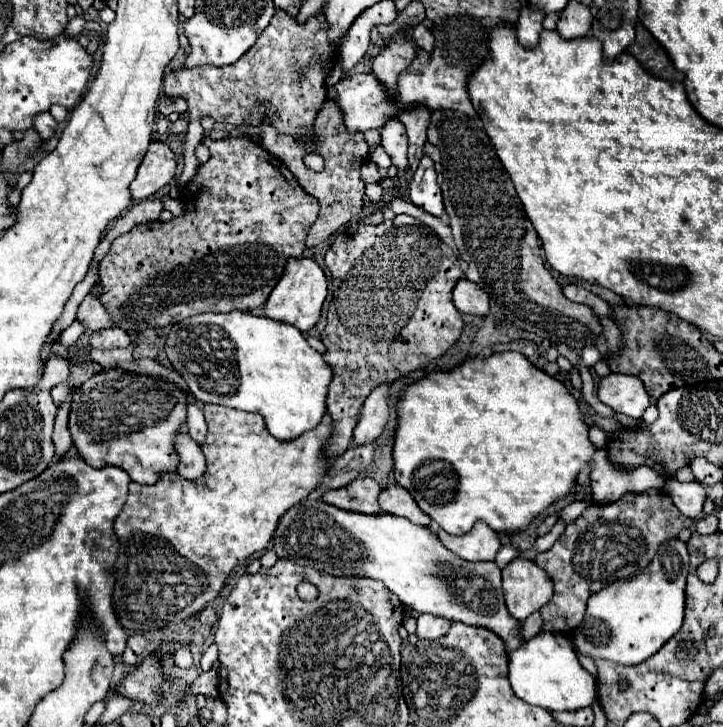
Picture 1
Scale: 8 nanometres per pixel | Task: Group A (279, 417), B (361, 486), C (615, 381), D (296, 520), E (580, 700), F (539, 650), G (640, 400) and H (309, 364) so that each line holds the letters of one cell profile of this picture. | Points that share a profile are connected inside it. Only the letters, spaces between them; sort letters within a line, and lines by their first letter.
A H
B
C G
D
E F

